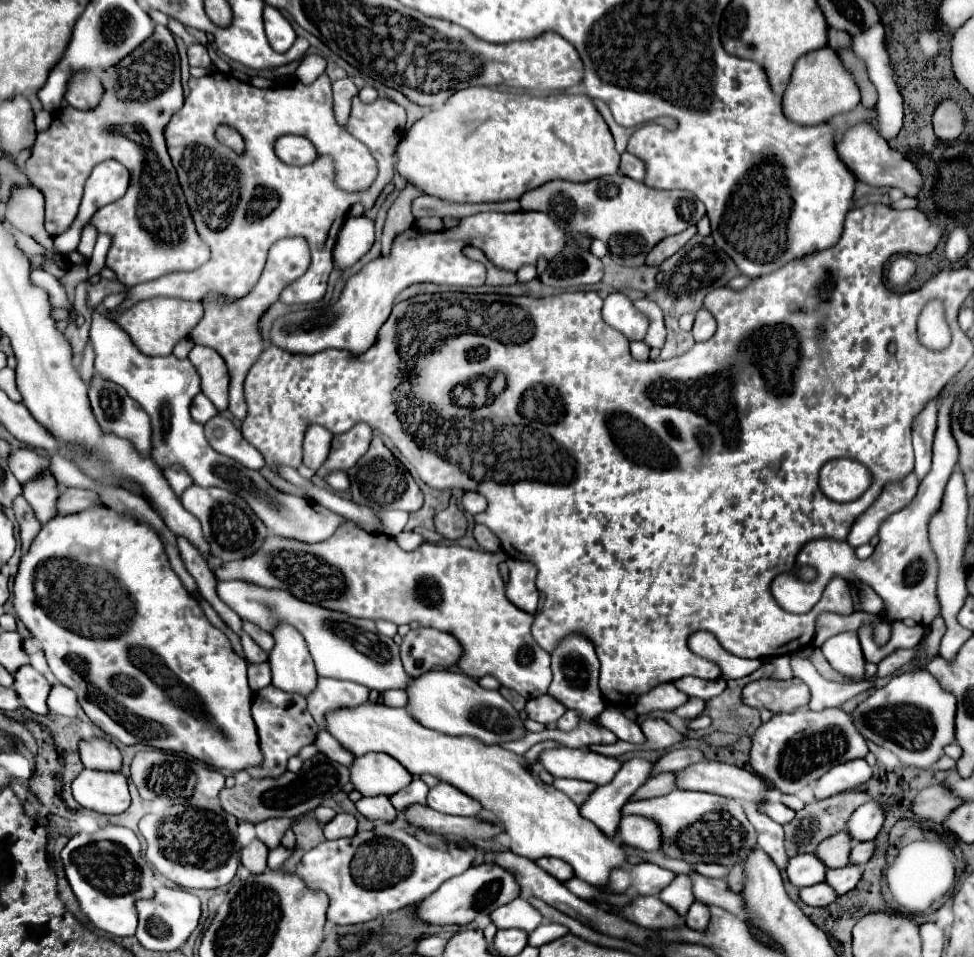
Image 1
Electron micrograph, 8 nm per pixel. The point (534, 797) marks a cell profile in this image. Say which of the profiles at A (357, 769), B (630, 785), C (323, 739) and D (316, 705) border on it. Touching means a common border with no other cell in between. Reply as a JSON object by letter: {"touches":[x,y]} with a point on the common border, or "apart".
{"A":{"touches":[390,756]},"B":{"touches":[595,825]},"C":{"touches":[338,741]},"D":{"touches":[341,707]}}

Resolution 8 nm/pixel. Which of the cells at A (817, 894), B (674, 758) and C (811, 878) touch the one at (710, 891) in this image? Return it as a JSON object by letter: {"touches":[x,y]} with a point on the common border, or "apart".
{"A":"apart","B":"apart","C":"apart"}

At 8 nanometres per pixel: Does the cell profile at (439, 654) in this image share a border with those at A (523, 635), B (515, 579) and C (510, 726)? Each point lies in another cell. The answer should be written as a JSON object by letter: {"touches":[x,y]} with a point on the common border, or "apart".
{"A":{"touches":[451,635]},"B":"apart","C":{"touches":[430,670]}}

